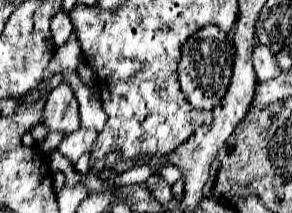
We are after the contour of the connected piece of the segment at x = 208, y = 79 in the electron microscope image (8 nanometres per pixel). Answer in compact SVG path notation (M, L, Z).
M204 26L202 30L198 30L194 36L186 40L186 44L182 46L182 58L178 64L178 80L186 100L196 110L212 110L224 98L230 86L232 58L234 58L232 40L216 26Z

